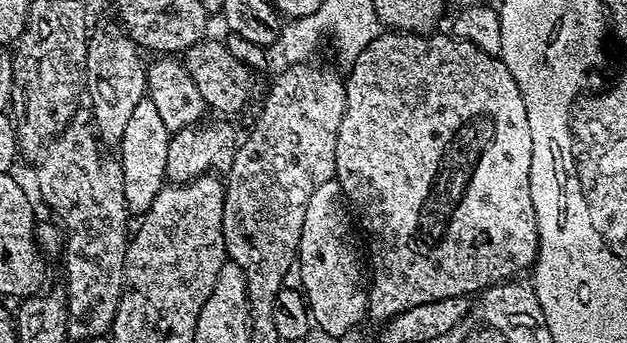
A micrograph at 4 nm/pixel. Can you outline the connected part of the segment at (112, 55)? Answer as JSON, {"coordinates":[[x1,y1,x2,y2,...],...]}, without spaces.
{"coordinates":[[112,23,91,32,84,66,86,95,92,98,92,109,96,117,94,128,104,145,120,144,129,118,138,103,145,99,148,90,146,63,140,60,141,48,137,47,123,27]]}

